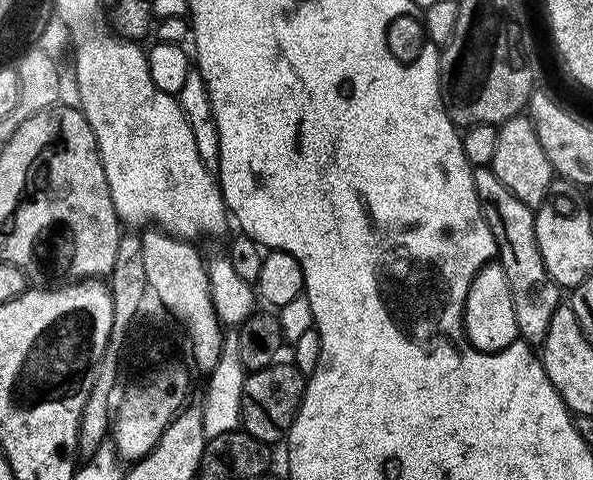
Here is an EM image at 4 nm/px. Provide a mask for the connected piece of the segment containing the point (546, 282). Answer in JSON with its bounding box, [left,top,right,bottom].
[473,165,562,344]

